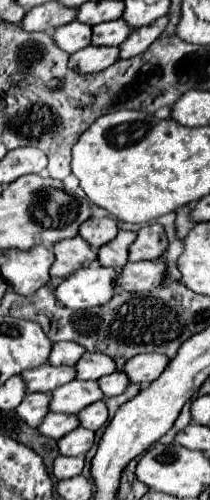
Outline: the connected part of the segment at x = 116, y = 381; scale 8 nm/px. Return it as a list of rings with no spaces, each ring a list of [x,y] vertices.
[[[113,372],[109,376],[101,376],[101,380],[97,380],[101,392],[105,394],[105,398],[111,398],[111,396],[117,396],[121,394],[127,386],[129,386],[129,380],[125,378],[123,372]]]

